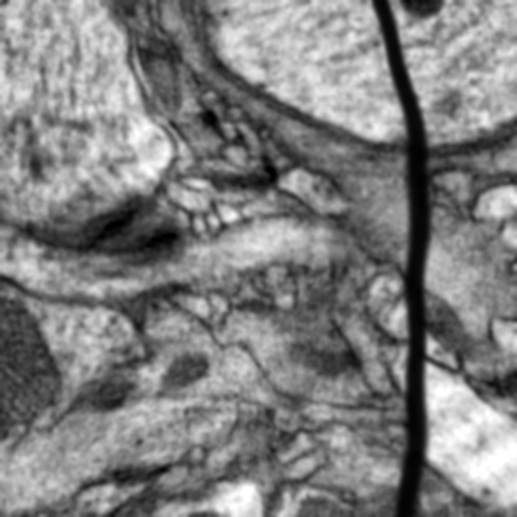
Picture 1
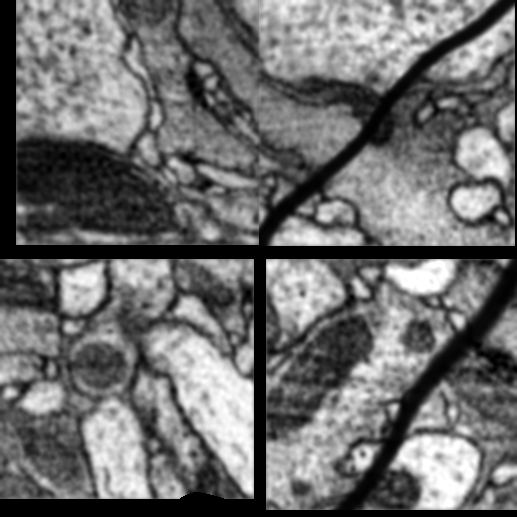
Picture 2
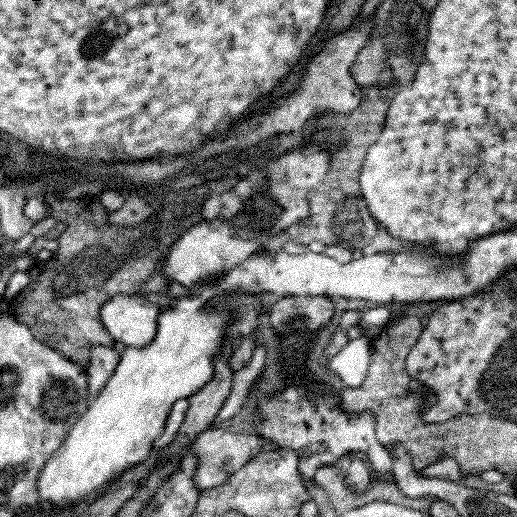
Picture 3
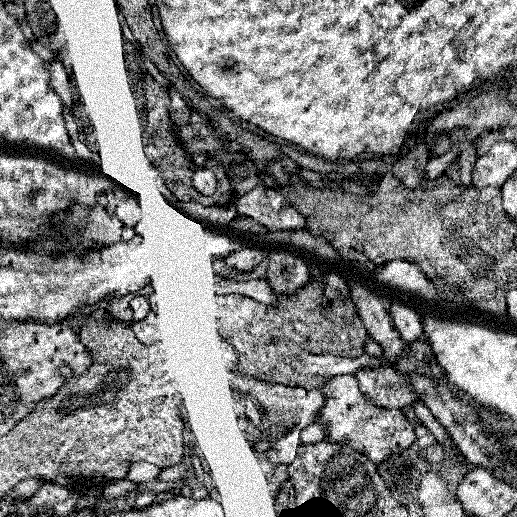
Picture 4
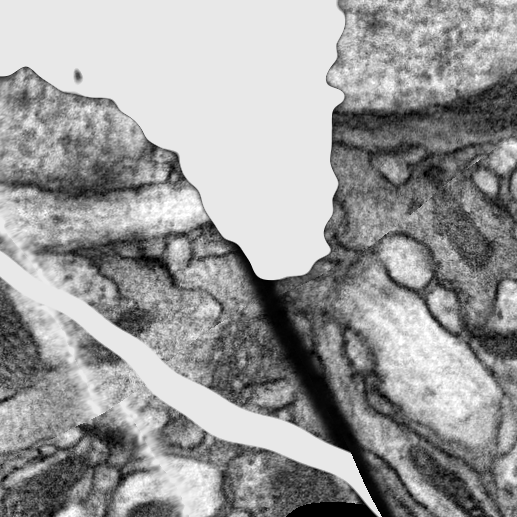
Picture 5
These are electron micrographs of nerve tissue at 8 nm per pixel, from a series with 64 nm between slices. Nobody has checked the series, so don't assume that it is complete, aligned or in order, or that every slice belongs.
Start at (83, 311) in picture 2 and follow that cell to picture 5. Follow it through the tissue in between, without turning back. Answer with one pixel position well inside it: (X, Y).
(356, 350)

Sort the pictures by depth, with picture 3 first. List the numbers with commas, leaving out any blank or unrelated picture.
3, 5, 4, 1, 2

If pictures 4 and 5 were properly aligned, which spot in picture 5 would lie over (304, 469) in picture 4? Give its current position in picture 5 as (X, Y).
(249, 474)

